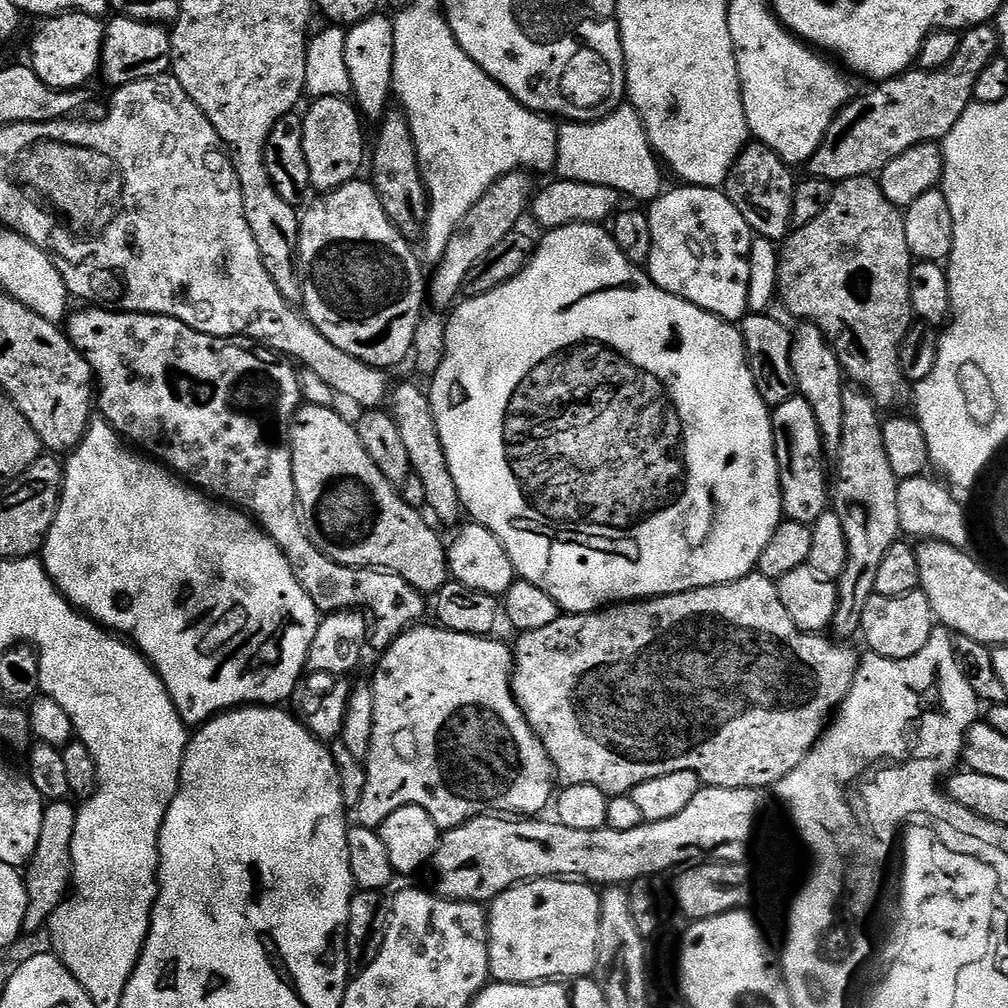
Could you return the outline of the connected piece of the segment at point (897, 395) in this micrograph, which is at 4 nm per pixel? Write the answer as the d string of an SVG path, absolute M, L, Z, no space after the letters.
M859 176L858 178L839 181L833 187L832 197L830 198L829 204L826 205L826 210L822 210L822 214L818 214L818 218L814 218L814 222L810 222L810 226L802 226L801 228L795 229L783 241L778 255L780 257L780 269L778 270L779 303L784 303L788 307L789 314L797 316L795 318L797 321L814 323L818 326L818 330L822 330L824 337L832 343L832 349L836 351L838 362L844 367L845 377L855 387L864 389L871 396L872 401L876 403L876 407L881 410L896 408L907 396L909 399L910 382L902 374L900 347L914 323L914 313L912 311L912 303L910 302L910 274L912 273L914 257L910 254L910 246L906 246L904 212L885 198L879 183L870 176Z

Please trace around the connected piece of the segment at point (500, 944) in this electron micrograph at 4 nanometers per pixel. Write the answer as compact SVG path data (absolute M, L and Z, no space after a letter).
M549 878L547 880L530 880L523 884L516 884L510 890L503 892L491 901L488 913L488 949L490 950L490 964L493 981L501 984L538 984L541 982L556 982L561 978L584 978L588 972L597 967L596 951L598 950L598 930L600 929L600 898L601 893L587 882L577 882L572 878Z

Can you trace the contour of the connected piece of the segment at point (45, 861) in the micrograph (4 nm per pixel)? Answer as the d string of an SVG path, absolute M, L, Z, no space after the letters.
M71 799L45 803L42 834L38 834L38 846L26 865L24 876L24 885L28 891L28 909L24 919L25 933L36 932L43 924L45 927L56 913L56 907L69 895L72 886L72 843L77 811L77 805Z

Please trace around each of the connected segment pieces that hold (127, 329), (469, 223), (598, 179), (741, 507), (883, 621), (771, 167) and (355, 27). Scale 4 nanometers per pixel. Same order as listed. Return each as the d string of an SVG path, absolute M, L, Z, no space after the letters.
M84 306L81 312L73 311L67 317L66 331L69 342L81 352L86 358L88 365L92 368L94 384L98 389L99 415L115 432L119 432L125 441L131 442L133 445L141 444L141 446L136 446L143 449L149 457L155 458L159 463L175 472L177 477L183 478L187 483L195 486L197 489L203 490L205 493L211 494L213 497L219 498L221 501L227 502L229 505L235 506L251 516L264 529L264 533L280 547L282 554L290 562L292 573L298 578L302 590L306 590L306 594L310 594L314 606L320 613L327 614L330 612L367 610L373 617L376 615L380 619L379 647L381 649L389 648L403 632L417 627L423 621L420 619L424 616L425 593L419 592L416 588L411 588L401 576L374 568L351 568L345 564L339 564L330 559L326 554L322 554L322 550L318 550L318 546L314 546L308 541L308 533L304 530L304 522L296 502L292 446L288 437L290 425L296 413L302 407L300 372L298 371L297 365L291 359L272 351L265 344L260 343L259 340L249 340L247 336L211 336L210 334L202 334L198 330L186 326L186 322L178 322L178 318L152 316L149 312L126 312L123 310L107 312L104 308L92 307L96 306Z
M528 170L506 174L498 178L498 182L494 182L494 186L490 186L490 190L486 190L478 202L474 202L474 206L470 206L470 214L466 214L458 230L454 230L450 243L446 246L446 254L435 261L433 268L436 269L433 272L431 269L426 284L426 296L431 303L433 300L438 307L451 309L461 299L470 277L487 260L490 250L494 250L494 246L498 246L506 234L521 227L520 219L529 211L534 195L532 179L533 173Z
M621 106L606 118L589 124L564 122L559 125L558 158L555 171L559 179L606 186L632 200L657 200L665 187L661 163L652 151L642 118L631 106Z
M568 224L564 228L553 228L543 233L544 241L535 245L528 265L514 278L510 278L502 286L481 296L465 299L455 305L454 311L446 320L446 350L442 358L442 366L431 377L432 388L428 392L428 401L434 410L434 422L438 426L438 438L442 438L442 450L446 450L446 462L450 462L450 474L454 474L454 482L458 485L460 501L464 504L464 512L475 523L486 526L502 542L506 554L510 554L510 562L515 566L519 579L538 586L538 590L546 590L550 598L565 613L595 612L605 606L617 602L631 602L654 596L669 596L675 592L689 592L695 588L705 588L715 584L729 584L750 573L759 565L762 550L766 550L766 542L774 538L774 530L784 516L784 507L780 497L780 471L776 457L776 443L772 433L772 413L770 405L758 394L758 386L752 377L752 367L748 365L748 352L744 349L744 340L740 336L739 327L729 321L719 320L714 314L662 290L648 277L643 267L628 261L626 254L614 242L611 231L599 224Z
M919 590L901 596L872 595L866 602L866 610L862 610L860 632L868 643L867 651L882 660L901 660L910 658L930 642L930 634L934 630L934 617L930 598Z
M749 142L738 154L722 190L730 202L738 206L738 214L746 218L757 237L780 242L793 231L792 211L798 180L792 177L792 172L793 169L785 160L778 158L774 150L762 143Z
M373 14L365 18L362 22L351 25L347 29L345 38L346 67L350 72L350 82L352 83L351 99L354 101L361 117L368 116L373 122L384 119L386 109L393 103L394 93L392 91L392 75L394 74L394 26L393 17Z

